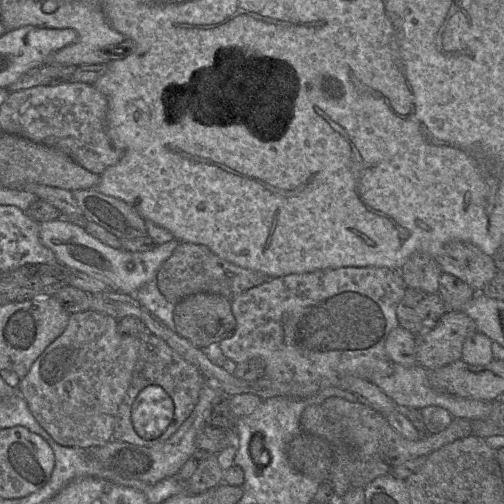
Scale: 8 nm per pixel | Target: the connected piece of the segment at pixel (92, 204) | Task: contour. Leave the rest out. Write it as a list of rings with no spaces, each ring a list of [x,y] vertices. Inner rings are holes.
[[[91,188],[71,192],[84,218],[102,226],[119,239],[147,236],[145,219],[123,200]]]

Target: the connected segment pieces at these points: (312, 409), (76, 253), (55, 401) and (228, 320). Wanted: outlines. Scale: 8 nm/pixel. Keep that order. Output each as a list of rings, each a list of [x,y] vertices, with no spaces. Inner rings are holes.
[[[329,397],[322,404],[308,405],[299,419],[299,435],[295,436],[288,445],[288,460],[301,474],[316,480],[318,483],[328,483],[333,488],[337,498],[355,488],[365,488],[370,482],[380,476],[390,475],[398,465],[432,452],[455,440],[472,435],[472,421],[454,418],[451,424],[437,434],[422,435],[417,440],[409,440],[400,435],[382,414],[369,405],[353,403],[339,397]]]
[[[59,218],[39,223],[41,242],[51,249],[56,261],[104,280],[111,290],[134,295],[142,286],[156,280],[161,265],[172,255],[180,241],[173,239],[146,252],[115,249],[87,233],[72,221]]]
[[[91,309],[70,314],[68,325],[64,332],[55,341],[53,341],[37,358],[20,384],[19,393],[26,400],[34,418],[52,437],[52,439],[62,446],[89,448],[94,446],[101,446],[113,440],[113,429],[118,407],[130,385],[133,369],[138,359],[139,349],[141,345],[141,337],[123,335],[119,333],[117,326],[118,320],[115,318]]]
[[[200,292],[184,298],[175,304],[173,320],[176,333],[201,349],[218,345],[220,341],[231,337],[236,328],[231,301],[214,293]]]

